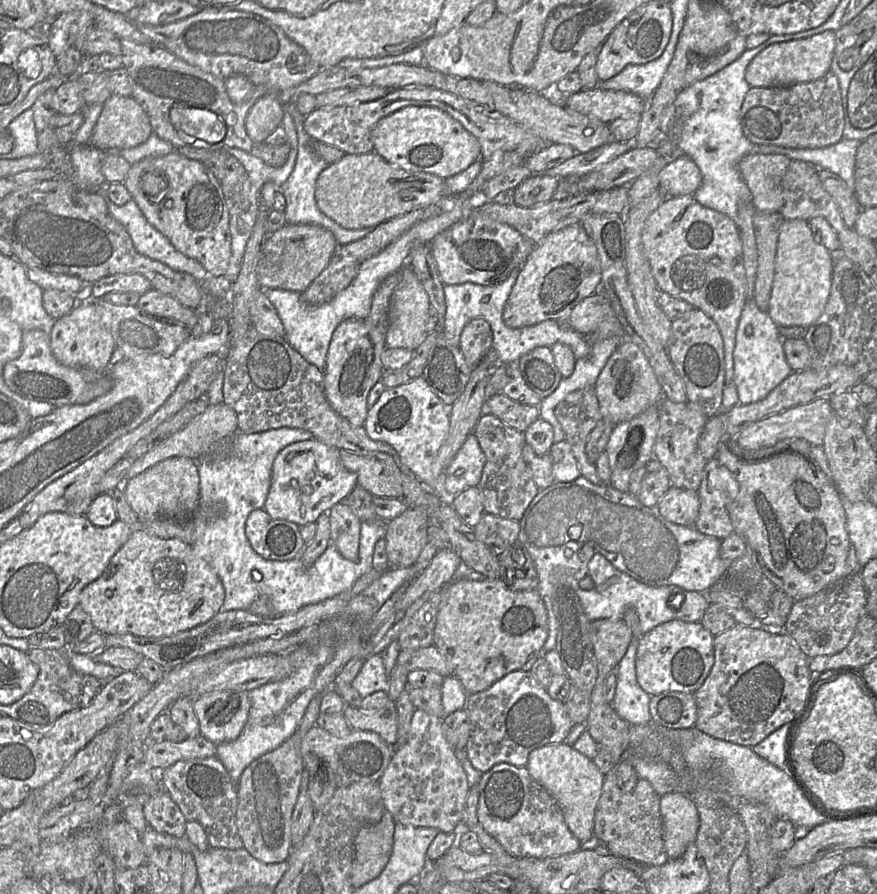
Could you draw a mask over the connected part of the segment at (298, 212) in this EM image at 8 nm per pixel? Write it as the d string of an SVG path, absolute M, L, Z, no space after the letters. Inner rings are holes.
M294 101L284 104L285 110L291 116L297 134L297 156L293 171L287 180L279 188L285 197L286 206L284 209L286 223L289 224L312 224L329 230L336 239L339 246L347 245L360 240L372 229L348 230L325 216L317 207L315 201L315 186L320 173L328 166L327 163L318 157L312 148L315 142L304 129L305 117L298 111Z

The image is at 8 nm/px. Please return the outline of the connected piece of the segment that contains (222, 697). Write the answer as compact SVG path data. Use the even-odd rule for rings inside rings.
M221 690L194 699L200 734L218 745L241 734L249 715L249 691Z

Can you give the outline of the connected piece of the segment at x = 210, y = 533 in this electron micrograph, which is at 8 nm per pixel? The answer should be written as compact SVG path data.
M282 427L259 433L237 431L225 443L217 446L206 456L197 461L199 473L199 497L205 502L219 502L224 506L224 513L216 521L206 527L200 537L192 544L195 553L206 561L219 577L224 588L224 602L221 611L248 610L259 596L267 596L271 602L271 610L275 615L291 614L304 606L316 604L332 598L348 590L355 581L368 573L372 567L373 551L376 542L384 538L387 521L362 521L360 526L358 560L345 559L330 541L323 554L311 565L306 566L300 557L287 561L265 560L252 549L245 535L245 522L253 510L263 508L271 485L272 465L277 454L286 446L312 438L309 431Z

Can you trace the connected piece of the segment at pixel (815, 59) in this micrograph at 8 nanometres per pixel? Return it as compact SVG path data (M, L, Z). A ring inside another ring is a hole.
M833 31L772 44L752 59L746 68L745 80L750 87L784 87L817 80L830 71L834 48Z

